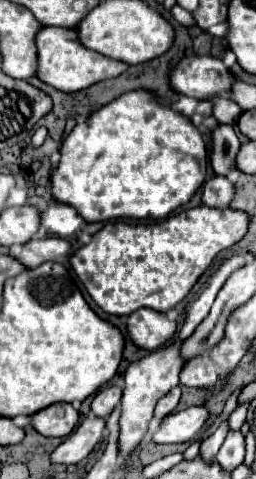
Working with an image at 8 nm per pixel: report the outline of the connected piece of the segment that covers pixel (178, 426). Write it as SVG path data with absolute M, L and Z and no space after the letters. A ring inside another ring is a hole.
M194 405L182 411L176 411L168 415L160 429L152 435L152 441L156 443L182 443L182 441L194 441L206 419L210 417L210 411L206 405Z

